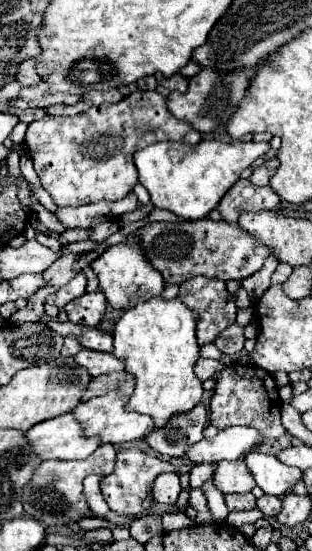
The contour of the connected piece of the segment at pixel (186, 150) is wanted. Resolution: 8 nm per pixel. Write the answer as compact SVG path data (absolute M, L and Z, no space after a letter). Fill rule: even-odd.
M167 140L139 150L133 156L133 162L139 172L139 182L147 188L151 202L157 208L171 210L185 220L201 220L217 208L225 192L239 180L239 174L267 150L267 142L225 144L219 140L201 140L191 146Z

